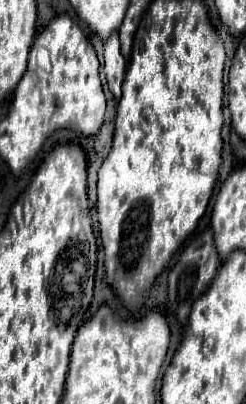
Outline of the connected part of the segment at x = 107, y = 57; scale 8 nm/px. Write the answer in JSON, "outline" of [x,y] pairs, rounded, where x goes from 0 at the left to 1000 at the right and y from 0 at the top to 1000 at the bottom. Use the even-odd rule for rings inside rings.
{"outline":[[[459,79],[435,99],[427,99],[427,134],[419,134],[419,173],[435,188],[435,213],[459,228],[459,238],[484,248],[492,238],[492,208],[508,193],[508,173],[516,173],[516,149],[492,134],[492,114],[484,114],[484,84]]]}

